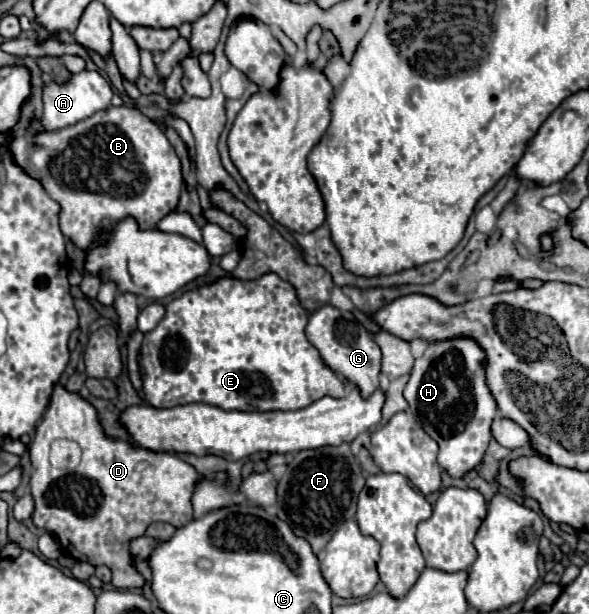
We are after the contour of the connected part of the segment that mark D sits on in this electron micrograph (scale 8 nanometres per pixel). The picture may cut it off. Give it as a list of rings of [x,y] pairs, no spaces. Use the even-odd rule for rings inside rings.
[[[60,383],[54,385],[50,405],[36,427],[36,437],[30,445],[30,457],[34,473],[30,477],[30,493],[36,501],[32,521],[36,527],[42,527],[54,533],[70,557],[76,561],[86,561],[94,567],[106,565],[112,571],[112,585],[116,589],[140,589],[144,585],[142,575],[134,569],[128,543],[134,537],[144,535],[146,527],[154,521],[164,521],[174,527],[182,527],[192,521],[192,489],[198,481],[196,469],[176,457],[174,453],[156,453],[150,449],[140,449],[122,439],[112,439],[104,433],[96,407],[86,401],[80,393],[64,389]],[[54,439],[72,439],[80,445],[82,457],[80,463],[72,469],[58,469],[50,463],[50,445]]]

